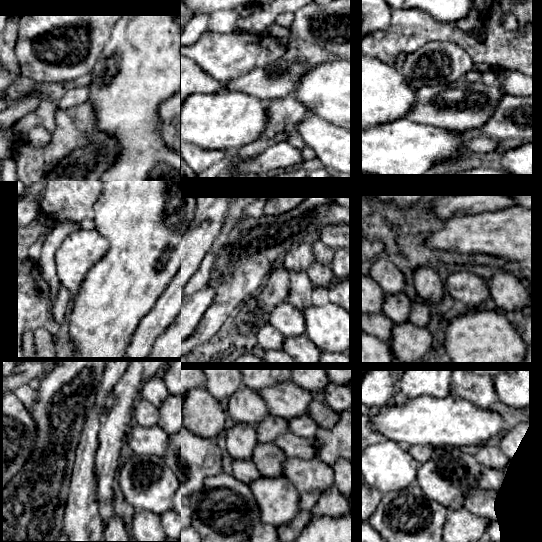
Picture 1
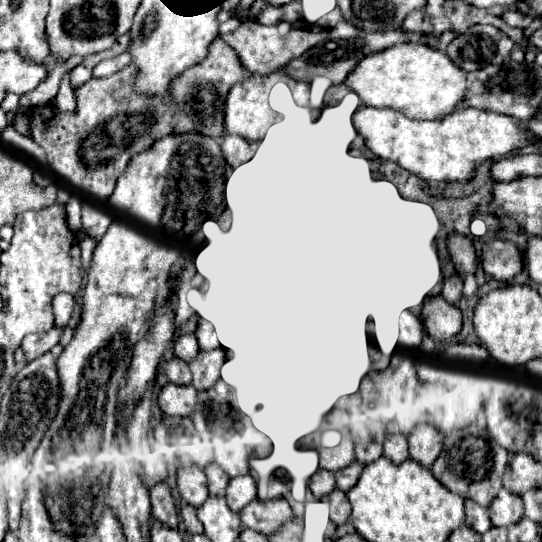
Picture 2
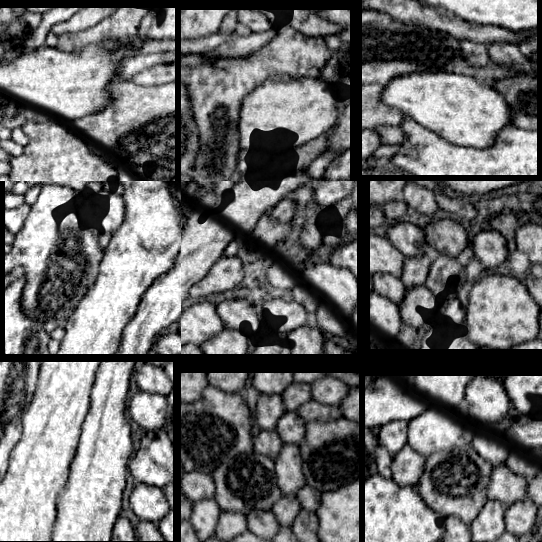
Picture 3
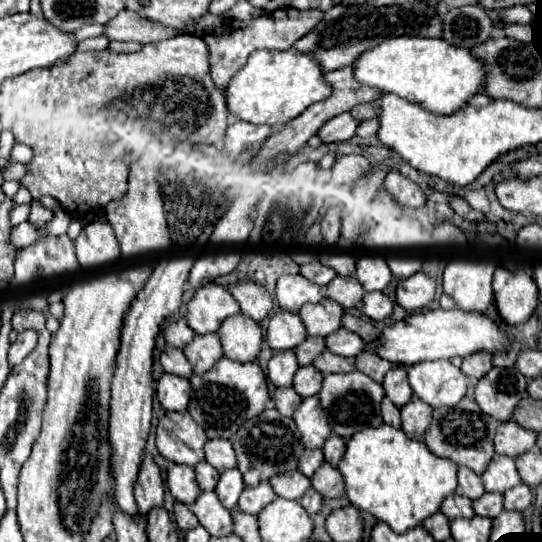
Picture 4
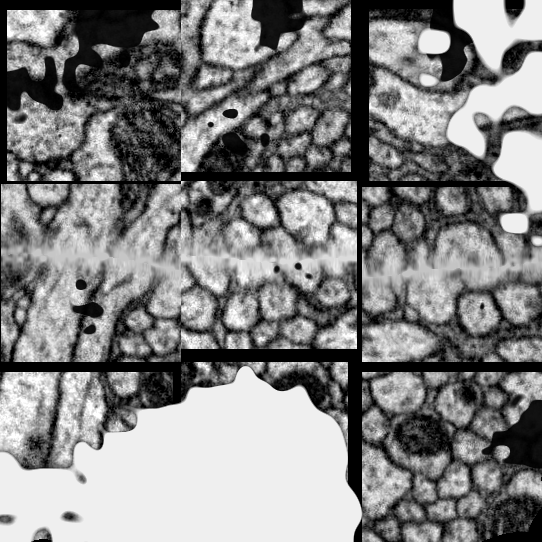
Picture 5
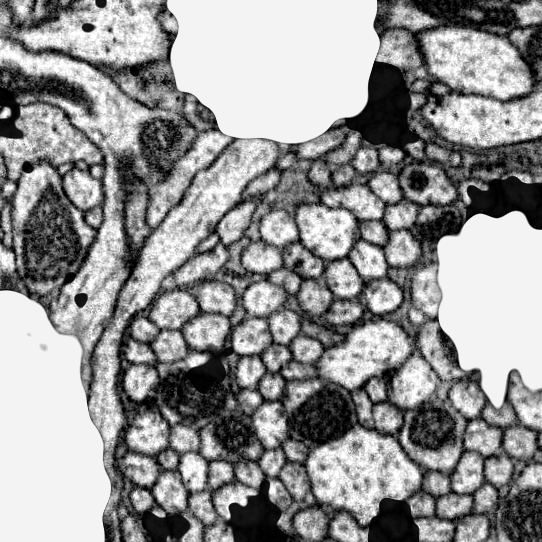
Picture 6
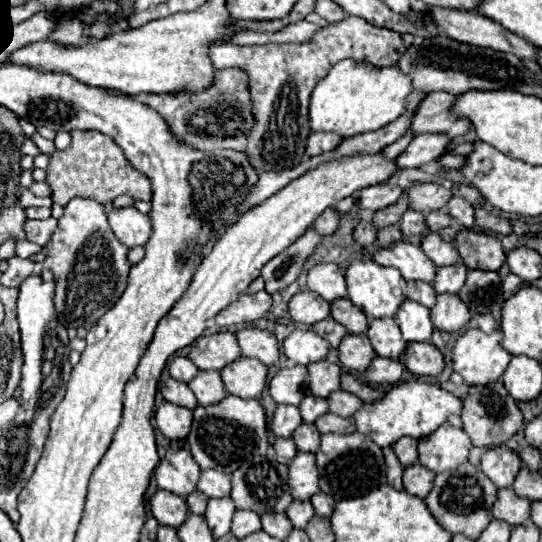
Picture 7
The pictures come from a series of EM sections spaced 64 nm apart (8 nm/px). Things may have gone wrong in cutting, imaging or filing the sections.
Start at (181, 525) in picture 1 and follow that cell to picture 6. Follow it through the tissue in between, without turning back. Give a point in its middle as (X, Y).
(184, 439)

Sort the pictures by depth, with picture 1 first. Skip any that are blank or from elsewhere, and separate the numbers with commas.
1, 2, 4, 5, 3, 7, 6

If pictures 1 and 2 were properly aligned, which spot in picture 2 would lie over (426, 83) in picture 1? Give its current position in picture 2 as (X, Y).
(468, 66)

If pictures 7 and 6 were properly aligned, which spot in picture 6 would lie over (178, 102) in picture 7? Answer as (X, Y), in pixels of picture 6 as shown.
(121, 64)

